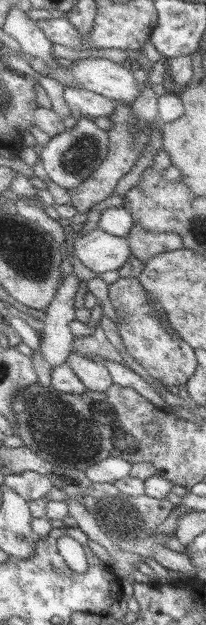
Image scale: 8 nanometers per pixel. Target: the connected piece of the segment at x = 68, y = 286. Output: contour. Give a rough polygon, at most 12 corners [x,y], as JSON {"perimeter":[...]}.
{"perimeter":[[67,275],[44,309],[39,351],[51,367],[65,364],[76,336],[73,299],[80,282]]}

